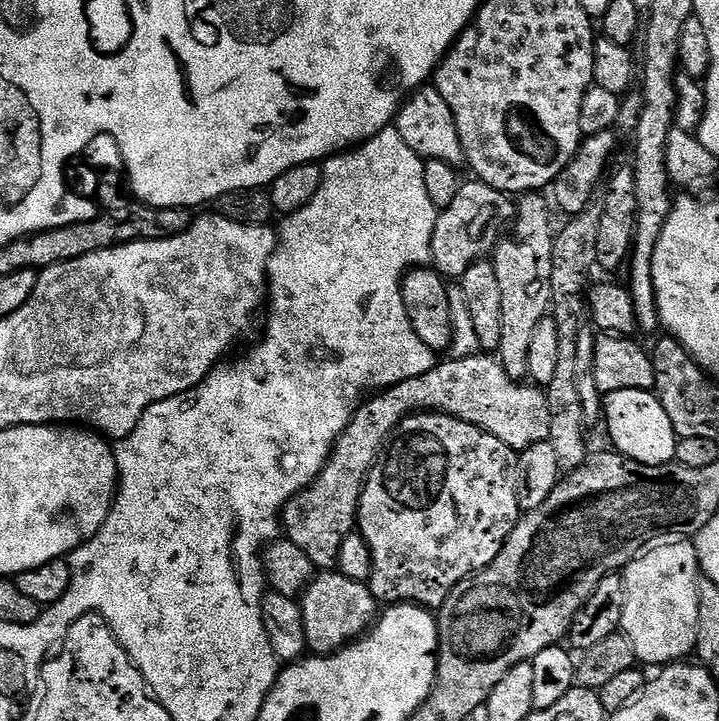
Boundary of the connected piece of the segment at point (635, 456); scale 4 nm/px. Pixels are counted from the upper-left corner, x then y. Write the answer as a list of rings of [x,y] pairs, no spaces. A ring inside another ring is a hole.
[[[618,390],[609,393],[604,400],[604,423],[608,426],[608,432],[613,442],[615,451],[629,457],[631,460],[642,462],[643,465],[660,466],[671,464],[675,461],[678,437],[676,431],[667,417],[666,410],[657,399],[653,391],[642,390]]]

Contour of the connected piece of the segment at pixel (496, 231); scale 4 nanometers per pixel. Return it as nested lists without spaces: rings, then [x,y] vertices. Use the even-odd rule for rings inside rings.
[[[472,178],[461,183],[458,195],[450,206],[439,209],[432,239],[432,263],[441,276],[459,278],[477,260],[491,257],[506,229],[514,220],[514,204],[505,193]],[[505,227],[505,228],[504,228]]]

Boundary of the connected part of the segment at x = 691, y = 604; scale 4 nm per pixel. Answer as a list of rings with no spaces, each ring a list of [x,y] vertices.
[[[688,538],[657,543],[641,552],[623,569],[624,609],[620,628],[630,646],[634,646],[634,654],[641,665],[667,666],[695,653],[698,630],[696,579],[700,575],[696,545]]]

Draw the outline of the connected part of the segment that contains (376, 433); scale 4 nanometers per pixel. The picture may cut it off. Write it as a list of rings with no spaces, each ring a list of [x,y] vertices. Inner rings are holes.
[[[492,354],[448,358],[445,364],[444,361],[437,363],[426,374],[394,384],[373,396],[376,396],[373,400],[365,399],[353,411],[352,420],[336,440],[315,482],[303,488],[284,507],[283,535],[294,542],[294,546],[298,546],[306,558],[310,558],[313,569],[336,568],[342,542],[346,542],[348,535],[357,527],[360,495],[368,475],[380,459],[386,441],[407,416],[429,410],[443,412],[445,416],[453,416],[470,426],[478,426],[486,434],[494,434],[498,442],[506,442],[506,446],[519,453],[535,444],[545,443],[550,434],[547,395],[539,387],[512,380],[499,358]]]

